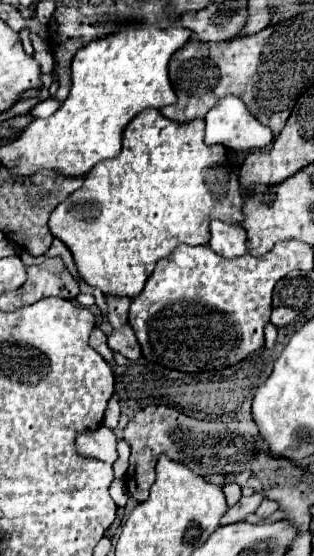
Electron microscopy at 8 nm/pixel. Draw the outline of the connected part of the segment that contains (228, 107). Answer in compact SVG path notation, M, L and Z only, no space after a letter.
M235 94L221 98L207 112L205 122L205 144L223 144L231 150L257 150L273 140L271 128L263 126Z

